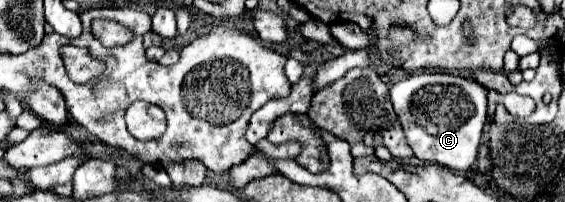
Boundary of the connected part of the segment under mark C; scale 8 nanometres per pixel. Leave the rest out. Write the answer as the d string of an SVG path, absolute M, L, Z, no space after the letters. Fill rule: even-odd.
M424 72L392 84L390 102L418 160L464 172L474 166L478 156L486 122L486 94L486 86L472 78L448 72Z

